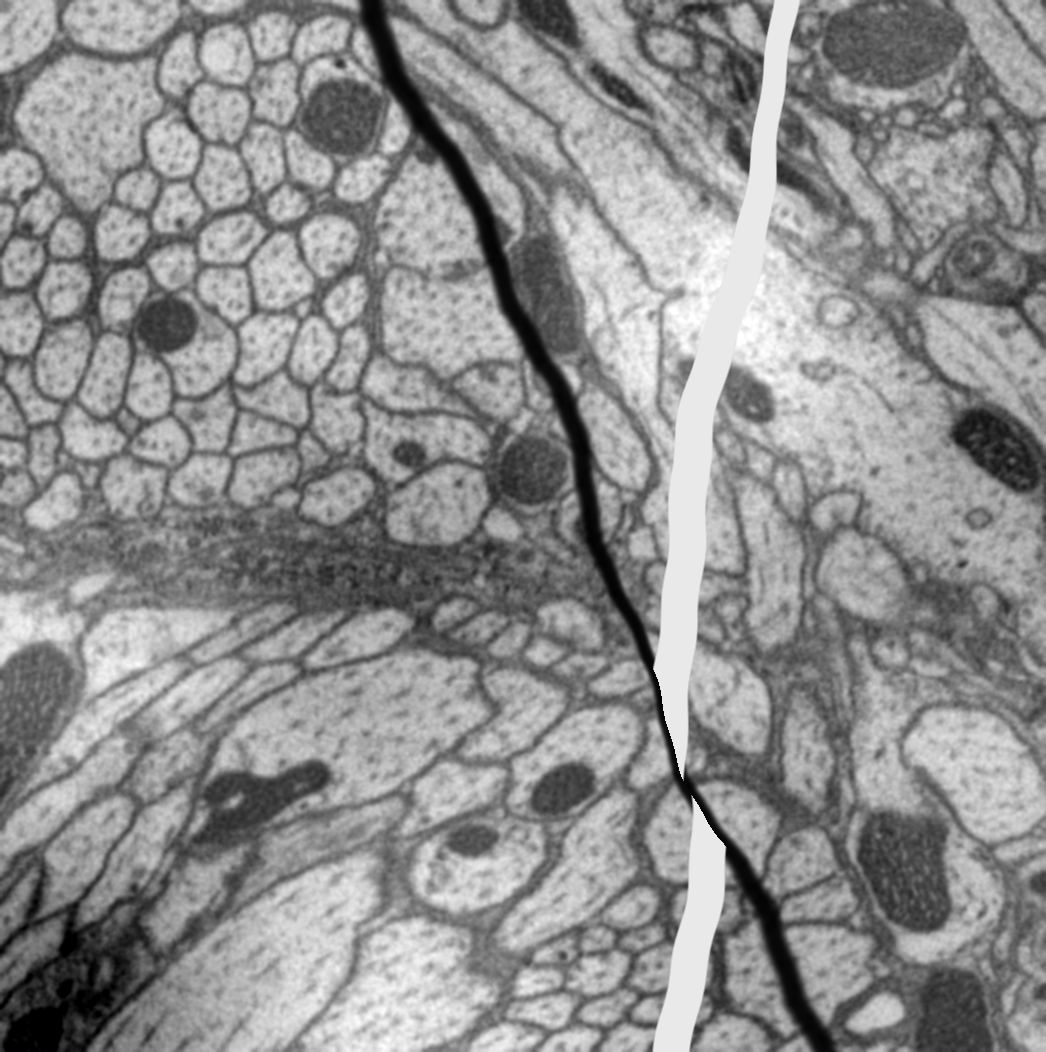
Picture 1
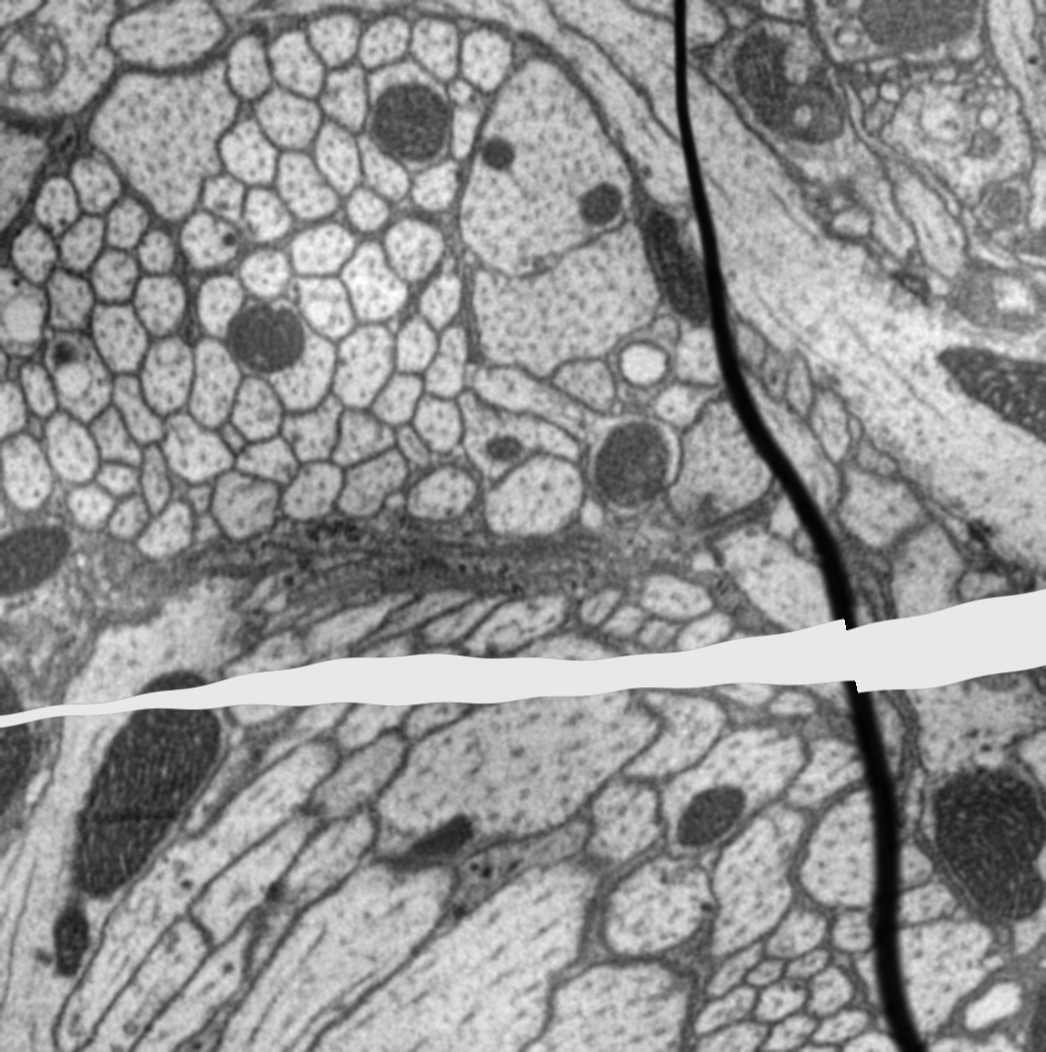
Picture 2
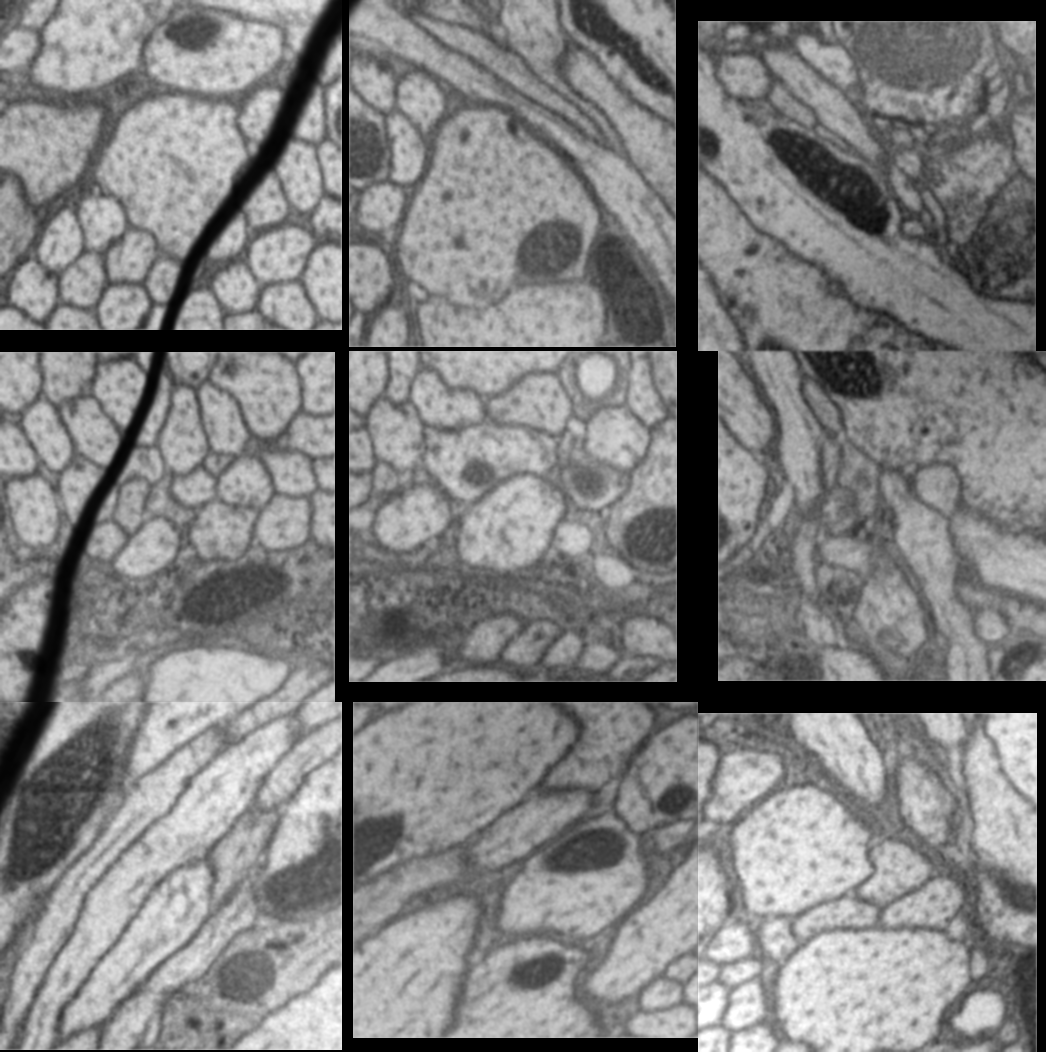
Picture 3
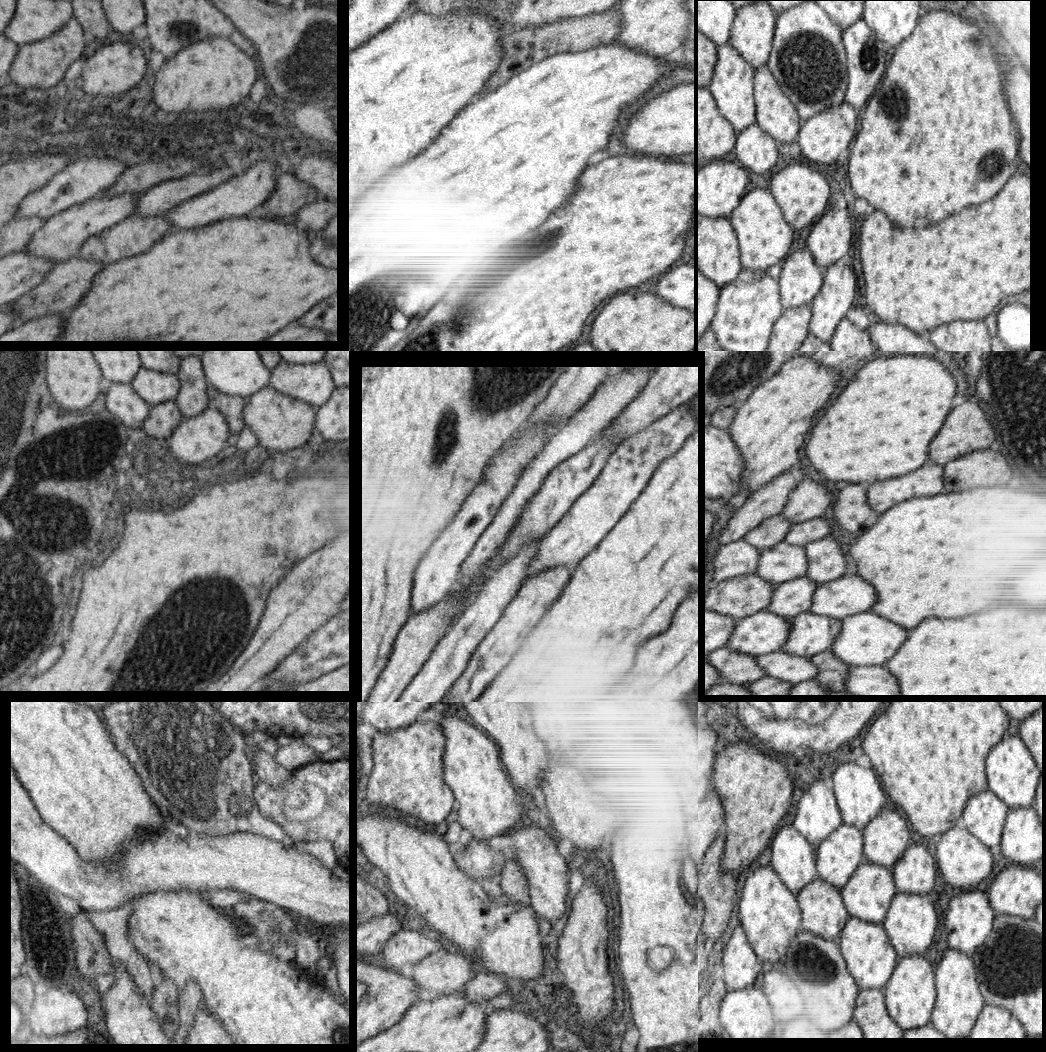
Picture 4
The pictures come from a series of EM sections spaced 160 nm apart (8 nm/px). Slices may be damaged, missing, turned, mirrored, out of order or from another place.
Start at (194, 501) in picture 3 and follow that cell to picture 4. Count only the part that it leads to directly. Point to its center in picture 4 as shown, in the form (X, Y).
(232, 363)

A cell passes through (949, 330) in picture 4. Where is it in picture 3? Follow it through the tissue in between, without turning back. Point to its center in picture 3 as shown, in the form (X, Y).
(538, 401)

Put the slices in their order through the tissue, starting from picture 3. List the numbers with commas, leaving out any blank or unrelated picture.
3, 1, 2, 4

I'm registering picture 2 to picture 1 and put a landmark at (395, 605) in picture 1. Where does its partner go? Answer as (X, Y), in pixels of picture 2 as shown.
(508, 614)

